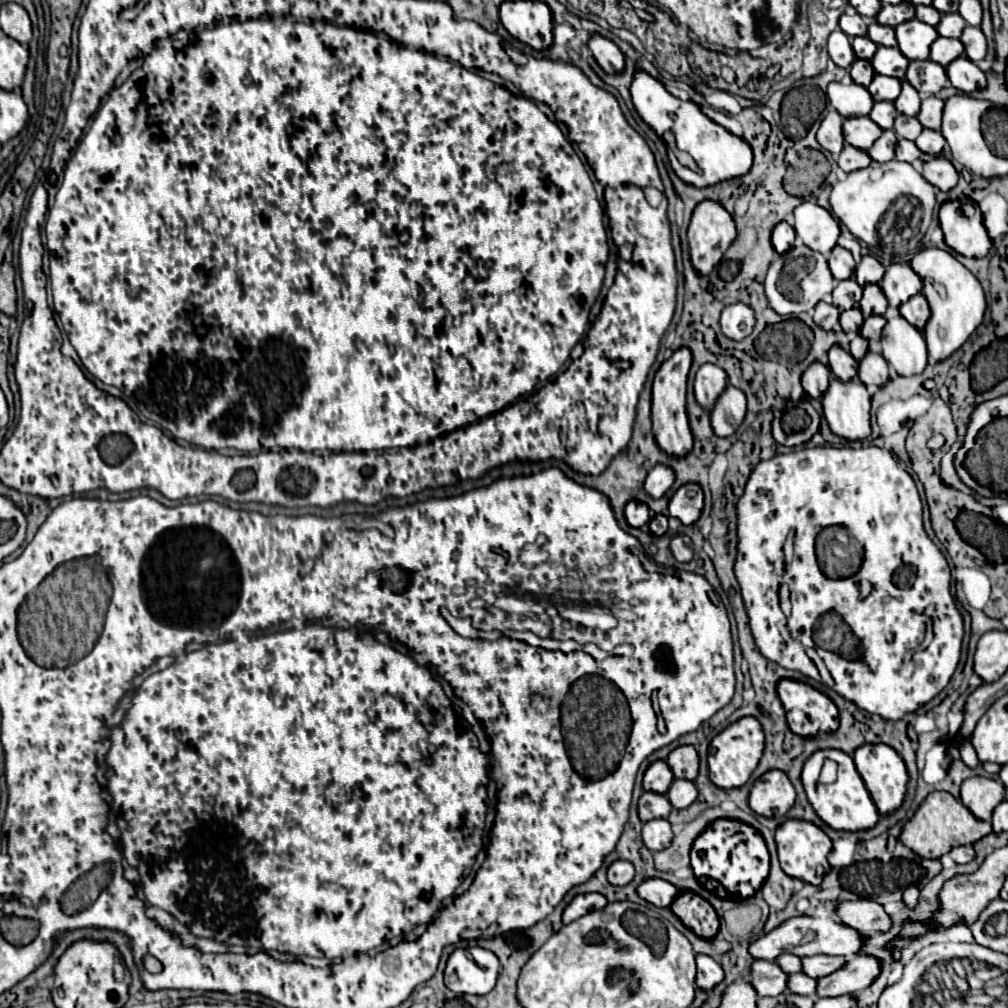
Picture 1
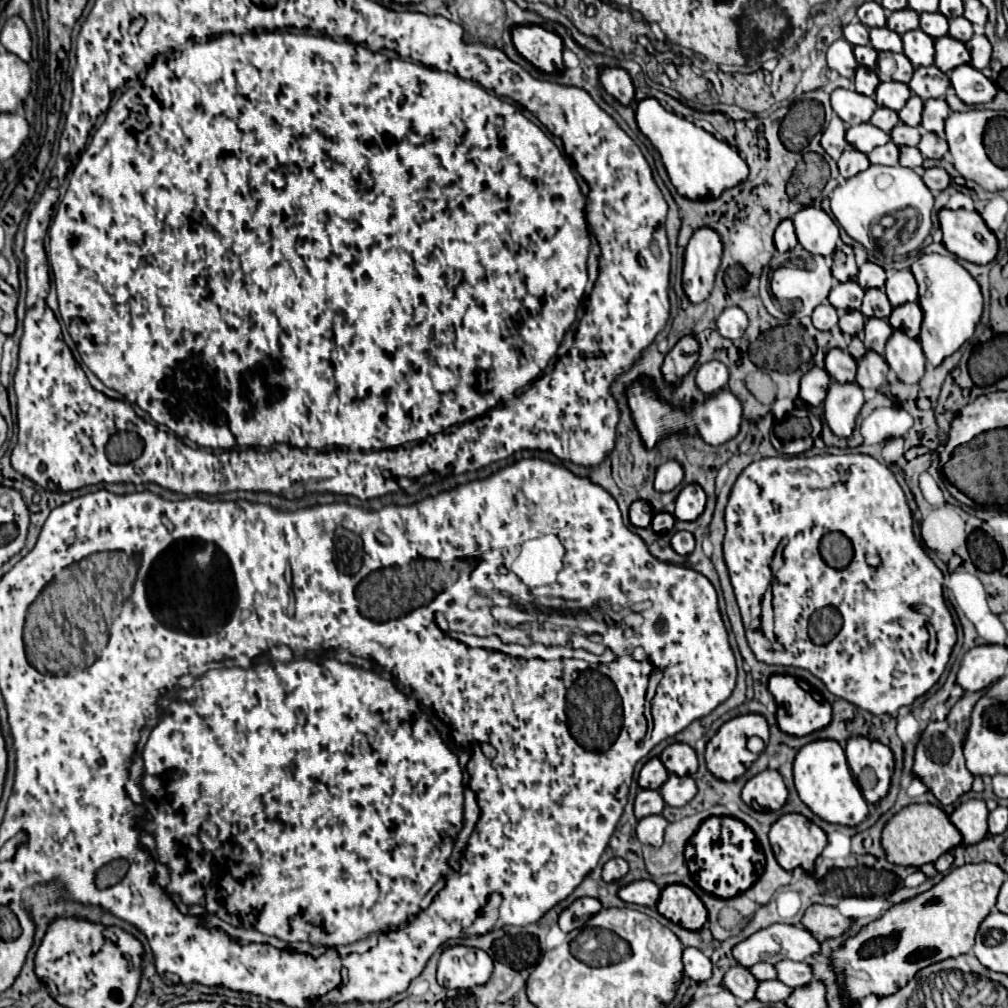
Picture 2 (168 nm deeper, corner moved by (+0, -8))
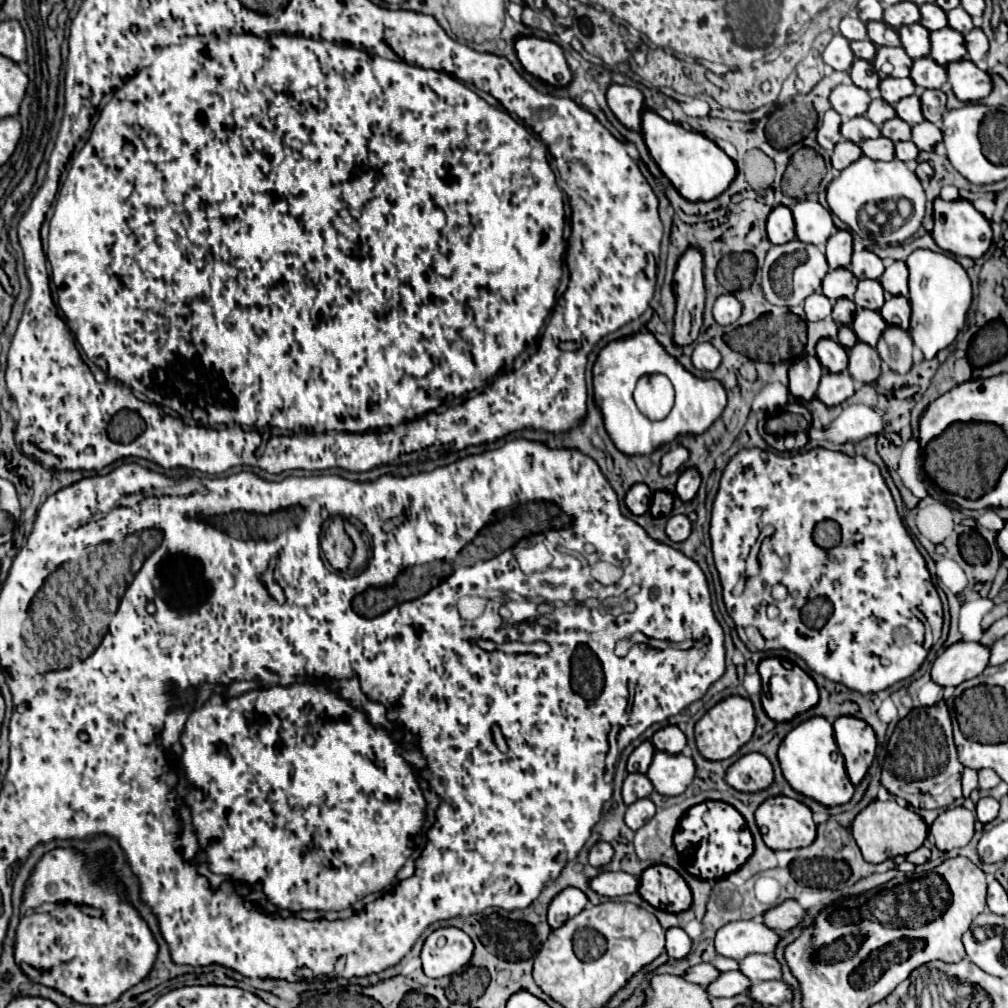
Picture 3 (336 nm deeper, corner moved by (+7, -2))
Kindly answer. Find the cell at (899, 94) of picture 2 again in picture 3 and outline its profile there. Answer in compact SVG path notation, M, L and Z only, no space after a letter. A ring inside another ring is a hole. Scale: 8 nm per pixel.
M884 77L880 81L880 95L884 101L888 101L892 107L902 99L916 91L916 85L912 85L912 79L896 79L896 77Z

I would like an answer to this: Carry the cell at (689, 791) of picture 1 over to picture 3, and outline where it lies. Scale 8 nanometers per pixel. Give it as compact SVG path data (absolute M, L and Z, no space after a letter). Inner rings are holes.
M656 751L646 773L660 795L682 795L694 779L694 761L690 757Z

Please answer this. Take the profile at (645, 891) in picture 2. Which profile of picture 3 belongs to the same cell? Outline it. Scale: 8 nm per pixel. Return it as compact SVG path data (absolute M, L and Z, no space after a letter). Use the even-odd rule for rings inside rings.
M600 873L590 881L590 887L604 897L622 897L636 893L640 887L640 879L632 877L630 873Z

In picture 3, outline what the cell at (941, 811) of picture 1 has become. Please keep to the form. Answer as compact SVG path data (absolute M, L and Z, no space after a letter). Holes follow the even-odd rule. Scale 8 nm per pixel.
M874 801L852 823L852 835L868 863L882 863L898 855L908 855L924 845L928 837L926 821L908 805L898 801Z

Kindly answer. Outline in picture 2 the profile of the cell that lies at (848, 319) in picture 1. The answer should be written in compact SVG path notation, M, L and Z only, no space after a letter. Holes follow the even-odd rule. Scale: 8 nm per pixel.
M845 311L841 313L839 317L839 327L843 333L849 333L849 335L861 335L863 331L863 325L865 325L865 315L861 311Z

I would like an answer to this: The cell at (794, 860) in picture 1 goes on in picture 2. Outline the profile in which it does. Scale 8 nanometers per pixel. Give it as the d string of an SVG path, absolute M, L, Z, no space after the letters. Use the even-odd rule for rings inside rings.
M787 813L771 825L769 841L783 869L803 867L805 871L813 871L815 859L827 845L827 835L801 813Z

